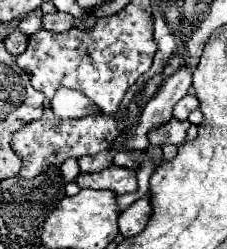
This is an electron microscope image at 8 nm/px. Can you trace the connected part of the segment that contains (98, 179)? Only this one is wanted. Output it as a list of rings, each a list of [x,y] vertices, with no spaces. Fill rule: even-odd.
[[[111,164],[103,172],[95,174],[79,174],[75,180],[81,188],[93,188],[93,190],[113,190],[117,196],[135,192],[137,190],[137,178],[133,170],[119,168]]]

